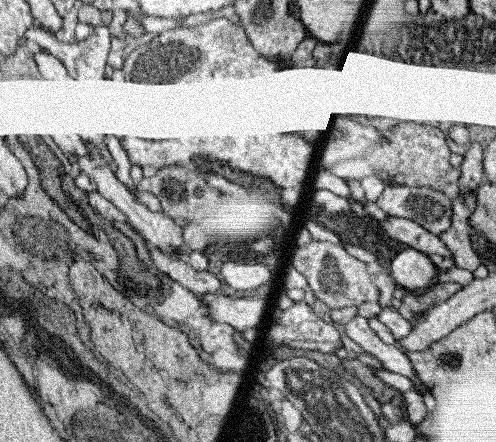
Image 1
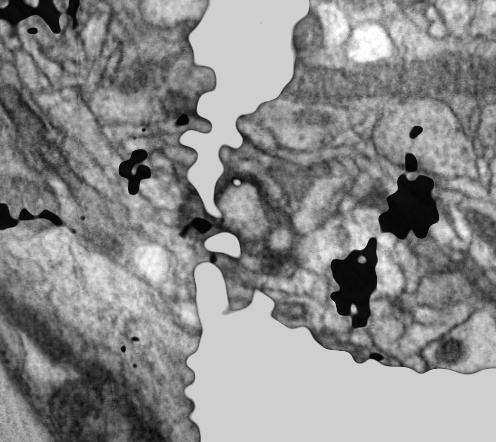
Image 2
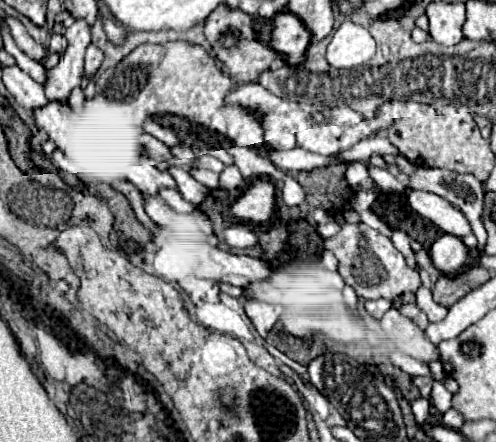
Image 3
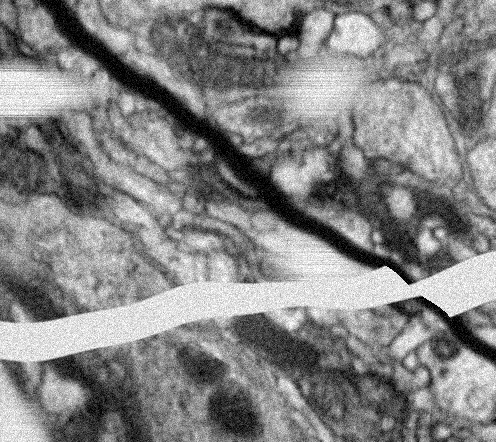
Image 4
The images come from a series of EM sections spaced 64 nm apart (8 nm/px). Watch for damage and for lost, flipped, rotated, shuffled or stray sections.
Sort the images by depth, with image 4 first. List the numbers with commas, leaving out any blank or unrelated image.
4, 2, 3, 1

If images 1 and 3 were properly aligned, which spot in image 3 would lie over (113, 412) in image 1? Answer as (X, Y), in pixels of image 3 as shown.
(115, 375)

